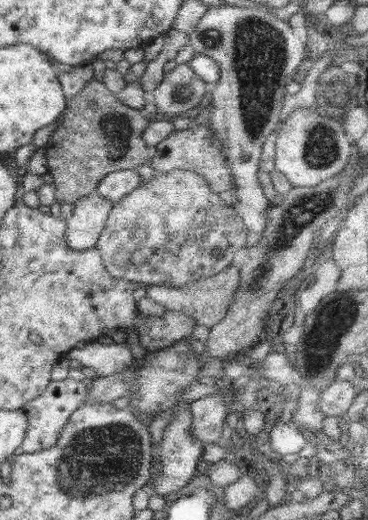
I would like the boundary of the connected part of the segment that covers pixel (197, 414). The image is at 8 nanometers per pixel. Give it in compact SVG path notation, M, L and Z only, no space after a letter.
M226 394L207 395L188 405L192 414L189 431L204 443L217 443L222 437L226 417L233 408L233 402Z

